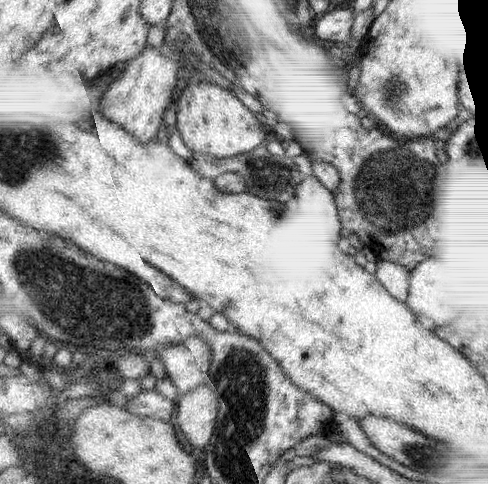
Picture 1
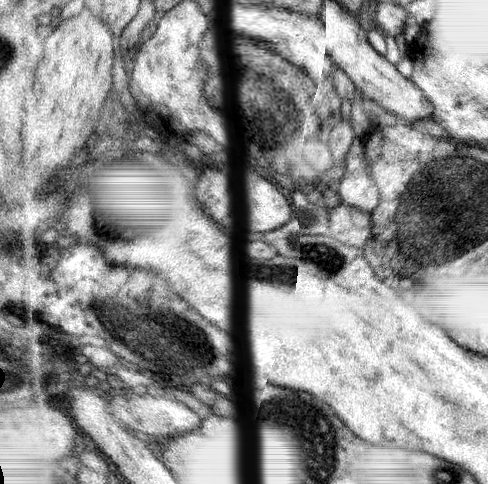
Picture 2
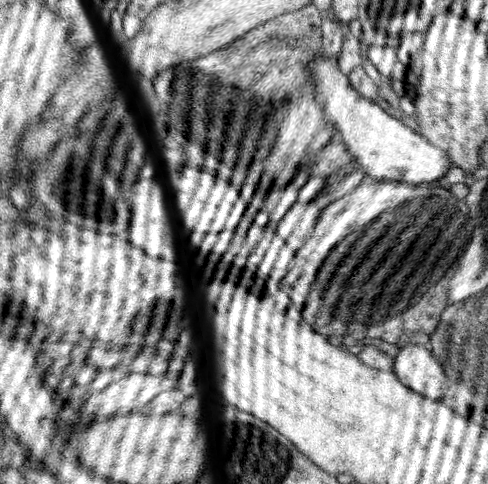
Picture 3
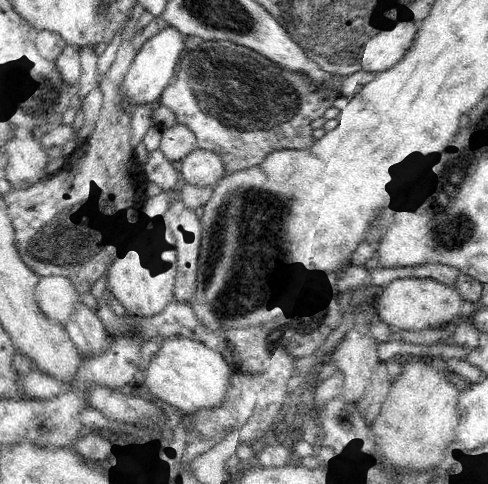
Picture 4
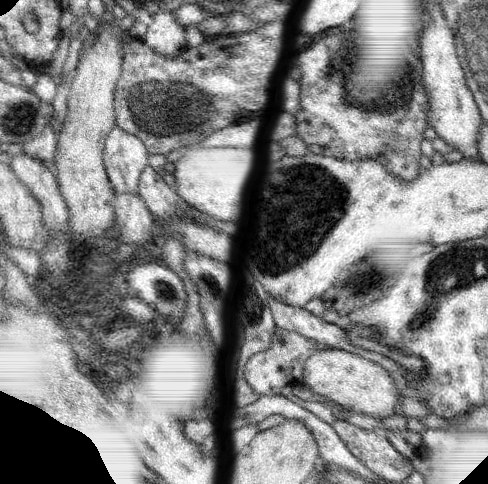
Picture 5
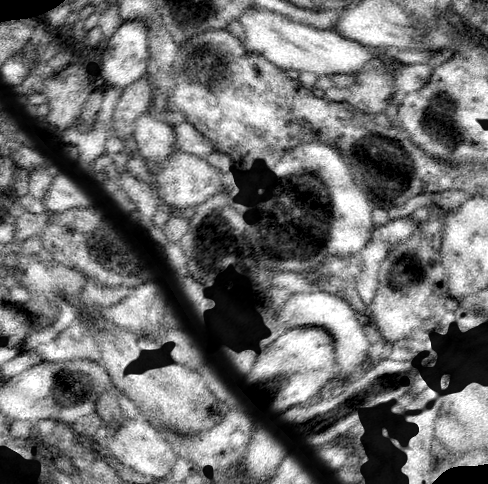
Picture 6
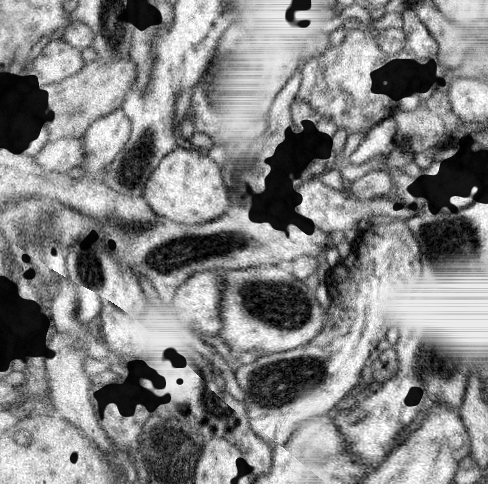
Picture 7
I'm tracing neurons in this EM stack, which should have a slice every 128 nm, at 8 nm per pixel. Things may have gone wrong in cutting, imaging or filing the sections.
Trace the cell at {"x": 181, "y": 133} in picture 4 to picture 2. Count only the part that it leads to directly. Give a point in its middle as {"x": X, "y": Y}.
{"x": 354, "y": 185}

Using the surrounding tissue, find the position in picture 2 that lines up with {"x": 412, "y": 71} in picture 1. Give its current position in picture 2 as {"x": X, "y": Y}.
{"x": 459, "y": 91}

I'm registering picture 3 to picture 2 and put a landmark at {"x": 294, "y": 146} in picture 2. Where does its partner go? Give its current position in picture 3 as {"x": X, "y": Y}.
{"x": 255, "y": 154}

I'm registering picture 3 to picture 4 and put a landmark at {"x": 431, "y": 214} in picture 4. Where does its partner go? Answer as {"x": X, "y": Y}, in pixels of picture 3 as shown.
{"x": 267, "y": 449}

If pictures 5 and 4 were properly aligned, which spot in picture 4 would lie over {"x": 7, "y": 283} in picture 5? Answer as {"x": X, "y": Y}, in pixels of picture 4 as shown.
{"x": 53, "y": 482}

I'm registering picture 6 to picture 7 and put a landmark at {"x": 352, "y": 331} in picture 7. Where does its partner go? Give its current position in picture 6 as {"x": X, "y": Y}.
{"x": 305, "y": 125}

